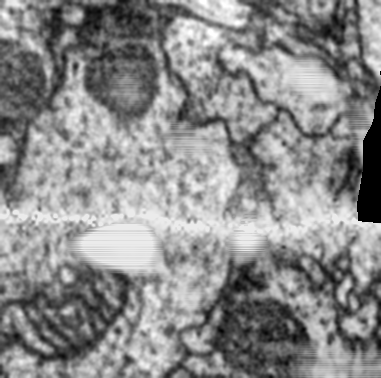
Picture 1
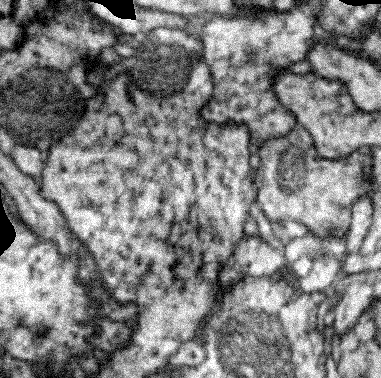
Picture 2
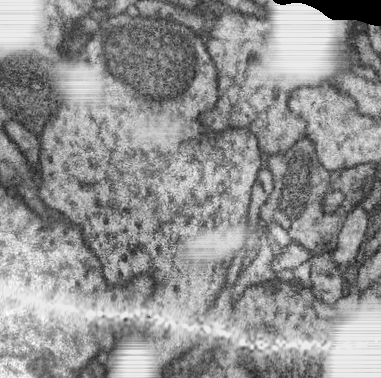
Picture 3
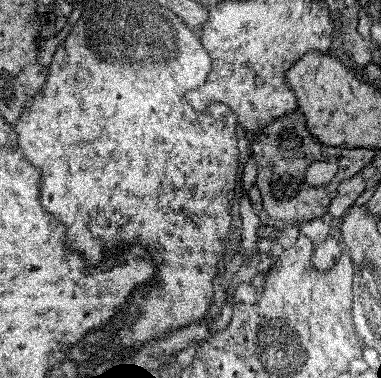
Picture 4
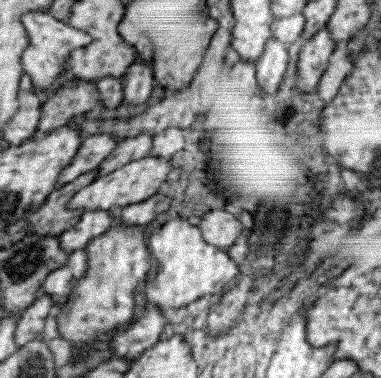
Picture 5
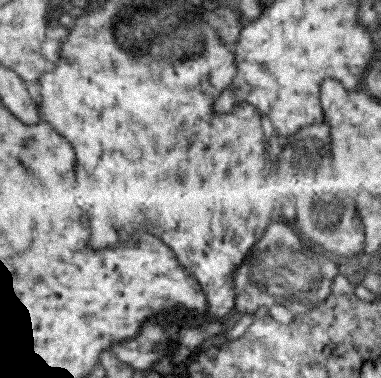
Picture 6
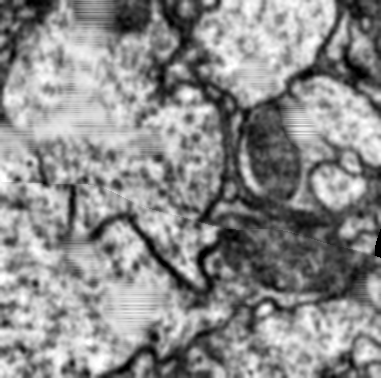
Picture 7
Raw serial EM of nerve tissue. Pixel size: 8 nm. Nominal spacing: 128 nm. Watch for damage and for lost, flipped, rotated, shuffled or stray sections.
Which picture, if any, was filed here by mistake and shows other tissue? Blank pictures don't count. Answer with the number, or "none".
5

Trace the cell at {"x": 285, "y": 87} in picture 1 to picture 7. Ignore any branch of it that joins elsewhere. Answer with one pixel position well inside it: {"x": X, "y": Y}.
{"x": 342, "y": 115}

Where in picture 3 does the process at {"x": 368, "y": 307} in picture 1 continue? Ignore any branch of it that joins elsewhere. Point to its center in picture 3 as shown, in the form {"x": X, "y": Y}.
{"x": 374, "y": 268}

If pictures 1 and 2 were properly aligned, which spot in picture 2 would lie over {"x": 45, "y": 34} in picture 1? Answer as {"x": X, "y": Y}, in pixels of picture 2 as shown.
{"x": 89, "y": 66}

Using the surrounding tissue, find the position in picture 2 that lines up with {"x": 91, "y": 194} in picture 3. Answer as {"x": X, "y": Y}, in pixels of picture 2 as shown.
{"x": 99, "y": 206}

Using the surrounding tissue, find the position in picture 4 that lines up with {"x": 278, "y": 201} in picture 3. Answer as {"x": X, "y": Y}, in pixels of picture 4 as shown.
{"x": 266, "y": 178}

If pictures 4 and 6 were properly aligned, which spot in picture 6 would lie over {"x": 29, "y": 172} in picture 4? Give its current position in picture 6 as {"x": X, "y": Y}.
{"x": 52, "y": 158}

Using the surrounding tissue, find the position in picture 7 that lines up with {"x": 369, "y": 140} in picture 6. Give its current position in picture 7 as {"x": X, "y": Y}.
{"x": 327, "y": 108}

